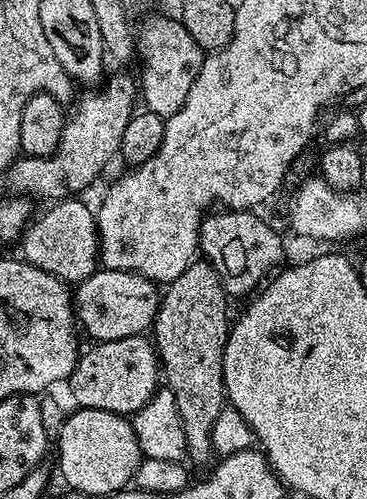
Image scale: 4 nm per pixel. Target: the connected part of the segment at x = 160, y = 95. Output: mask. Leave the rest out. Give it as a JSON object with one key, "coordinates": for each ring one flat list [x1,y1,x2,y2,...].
{"coordinates":[[154,16,139,28,137,25,136,52,140,60,142,56,140,96,146,99,145,107,163,118,176,114,176,110,184,106,188,90,192,90,192,82,196,82,200,74,204,49,177,19,165,20,162,16]]}

